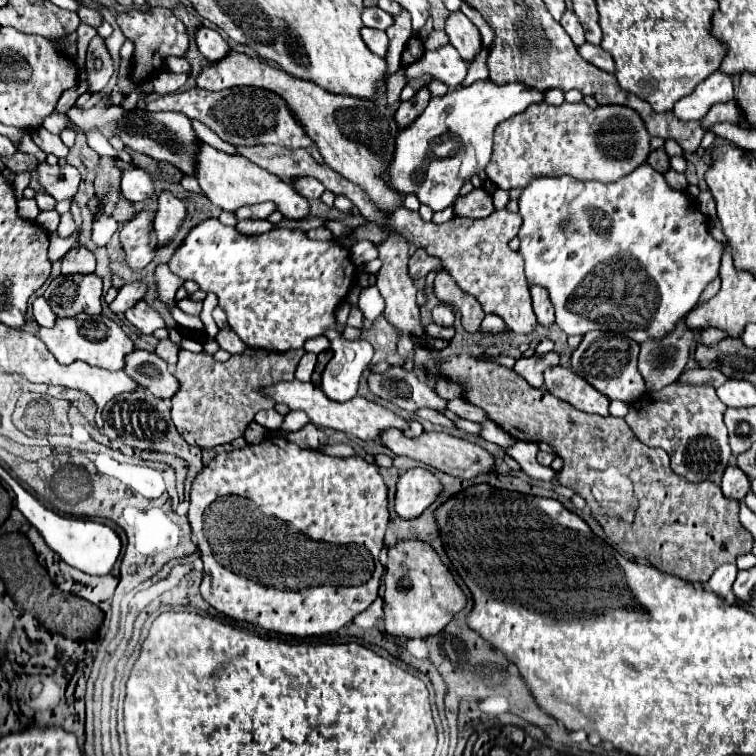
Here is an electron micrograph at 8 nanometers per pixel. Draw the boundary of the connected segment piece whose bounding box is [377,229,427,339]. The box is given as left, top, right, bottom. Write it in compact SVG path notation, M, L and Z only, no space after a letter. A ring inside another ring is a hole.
M383 229L387 233L387 241L383 241L383 245L379 245L379 259L383 259L383 267L377 273L377 289L381 293L381 297L385 299L385 319L399 329L401 333L409 333L411 337L417 339L425 339L425 327L421 325L419 319L419 307L415 303L415 293L417 287L413 283L413 279L407 275L407 261L409 261L409 245L407 241L403 241L403 237L399 237L399 233L395 233L393 229Z

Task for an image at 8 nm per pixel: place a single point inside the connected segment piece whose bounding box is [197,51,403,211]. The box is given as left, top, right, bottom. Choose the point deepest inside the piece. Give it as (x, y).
(356, 137)

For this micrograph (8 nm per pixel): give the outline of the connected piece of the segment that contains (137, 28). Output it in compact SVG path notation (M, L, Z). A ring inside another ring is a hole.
M155 7L149 11L129 11L129 13L119 13L117 23L125 35L125 39L133 41L135 53L131 59L131 69L129 69L129 79L139 85L141 75L143 81L149 81L157 77L163 71L163 65L167 57L183 57L189 49L189 35L187 27L173 15L171 9L165 7Z

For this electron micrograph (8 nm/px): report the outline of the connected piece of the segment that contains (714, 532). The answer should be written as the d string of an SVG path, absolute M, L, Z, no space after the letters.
M435 353L433 357L437 373L461 385L463 397L481 407L487 419L497 423L503 431L509 435L515 433L511 435L513 439L549 443L553 453L563 459L563 469L555 477L557 483L573 489L587 503L595 503L591 499L591 475L595 469L627 469L635 487L635 497L639 499L635 519L627 523L607 515L597 517L611 541L621 551L645 559L659 571L681 577L689 583L709 581L717 567L735 563L737 555L751 551L753 537L739 521L739 501L727 499L715 483L689 483L687 479L675 475L669 467L669 455L663 449L653 449L641 441L635 441L635 435L625 419L579 413L547 389L527 385L527 381L515 371L495 361L487 361L485 357L475 357L469 353L451 357L439 357Z

